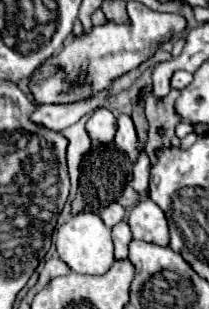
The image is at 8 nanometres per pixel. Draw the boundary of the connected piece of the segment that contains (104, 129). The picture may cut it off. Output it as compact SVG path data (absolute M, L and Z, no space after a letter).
M98 108L86 124L86 130L92 138L94 144L106 144L114 140L114 132L116 132L116 118L108 108Z

